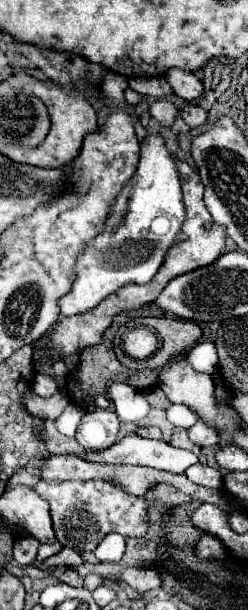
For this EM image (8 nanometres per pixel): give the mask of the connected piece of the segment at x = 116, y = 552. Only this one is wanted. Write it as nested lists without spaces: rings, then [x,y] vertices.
[[[110,532],[104,536],[104,540],[96,546],[94,556],[100,562],[120,562],[124,556],[124,538],[116,532]]]

